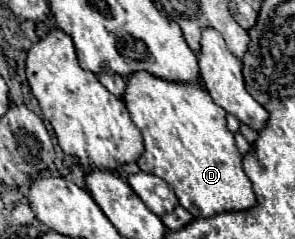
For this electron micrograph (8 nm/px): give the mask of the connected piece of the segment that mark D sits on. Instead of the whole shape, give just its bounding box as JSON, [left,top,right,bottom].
[124,73,256,219]

